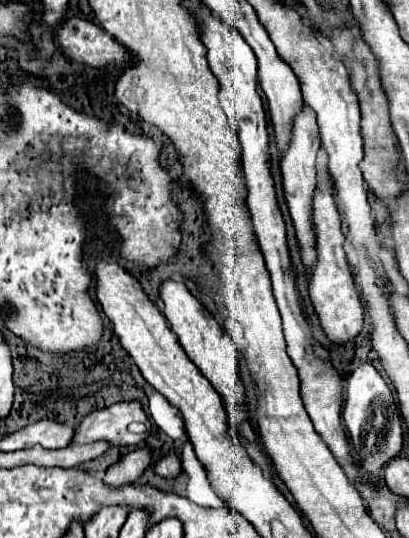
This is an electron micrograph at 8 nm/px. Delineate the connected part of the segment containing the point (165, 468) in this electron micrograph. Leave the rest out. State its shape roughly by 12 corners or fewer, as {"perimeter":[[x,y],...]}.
{"perimeter":[[168,453],[154,463],[162,477],[180,473],[180,459]]}

